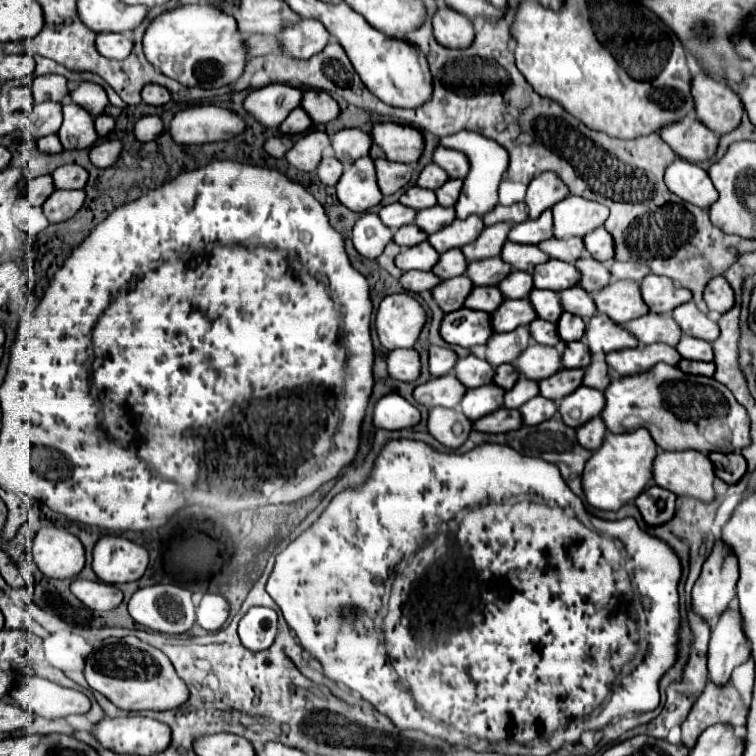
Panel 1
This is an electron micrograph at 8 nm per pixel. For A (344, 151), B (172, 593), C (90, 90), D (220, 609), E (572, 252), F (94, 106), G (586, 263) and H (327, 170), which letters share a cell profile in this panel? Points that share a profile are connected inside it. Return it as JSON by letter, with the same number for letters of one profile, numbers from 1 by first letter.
{"A":1,"B":2,"C":3,"D":4,"E":5,"F":3,"G":6,"H":7}

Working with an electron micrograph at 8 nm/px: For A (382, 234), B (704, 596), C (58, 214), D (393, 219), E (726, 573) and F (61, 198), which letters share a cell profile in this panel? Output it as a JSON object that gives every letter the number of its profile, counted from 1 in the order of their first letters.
{"A":1,"B":2,"C":3,"D":4,"E":2,"F":3}

